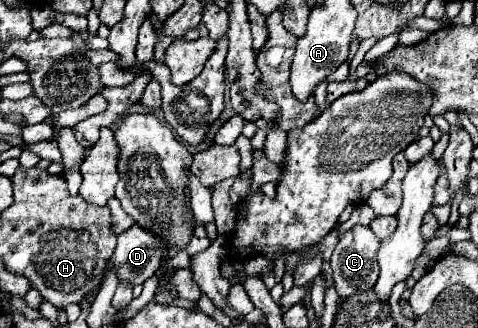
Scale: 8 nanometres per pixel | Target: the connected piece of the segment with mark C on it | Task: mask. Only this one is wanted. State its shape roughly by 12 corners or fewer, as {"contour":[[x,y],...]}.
{"contour":[[370,226],[340,236],[330,258],[340,298],[376,284],[380,240]]}

